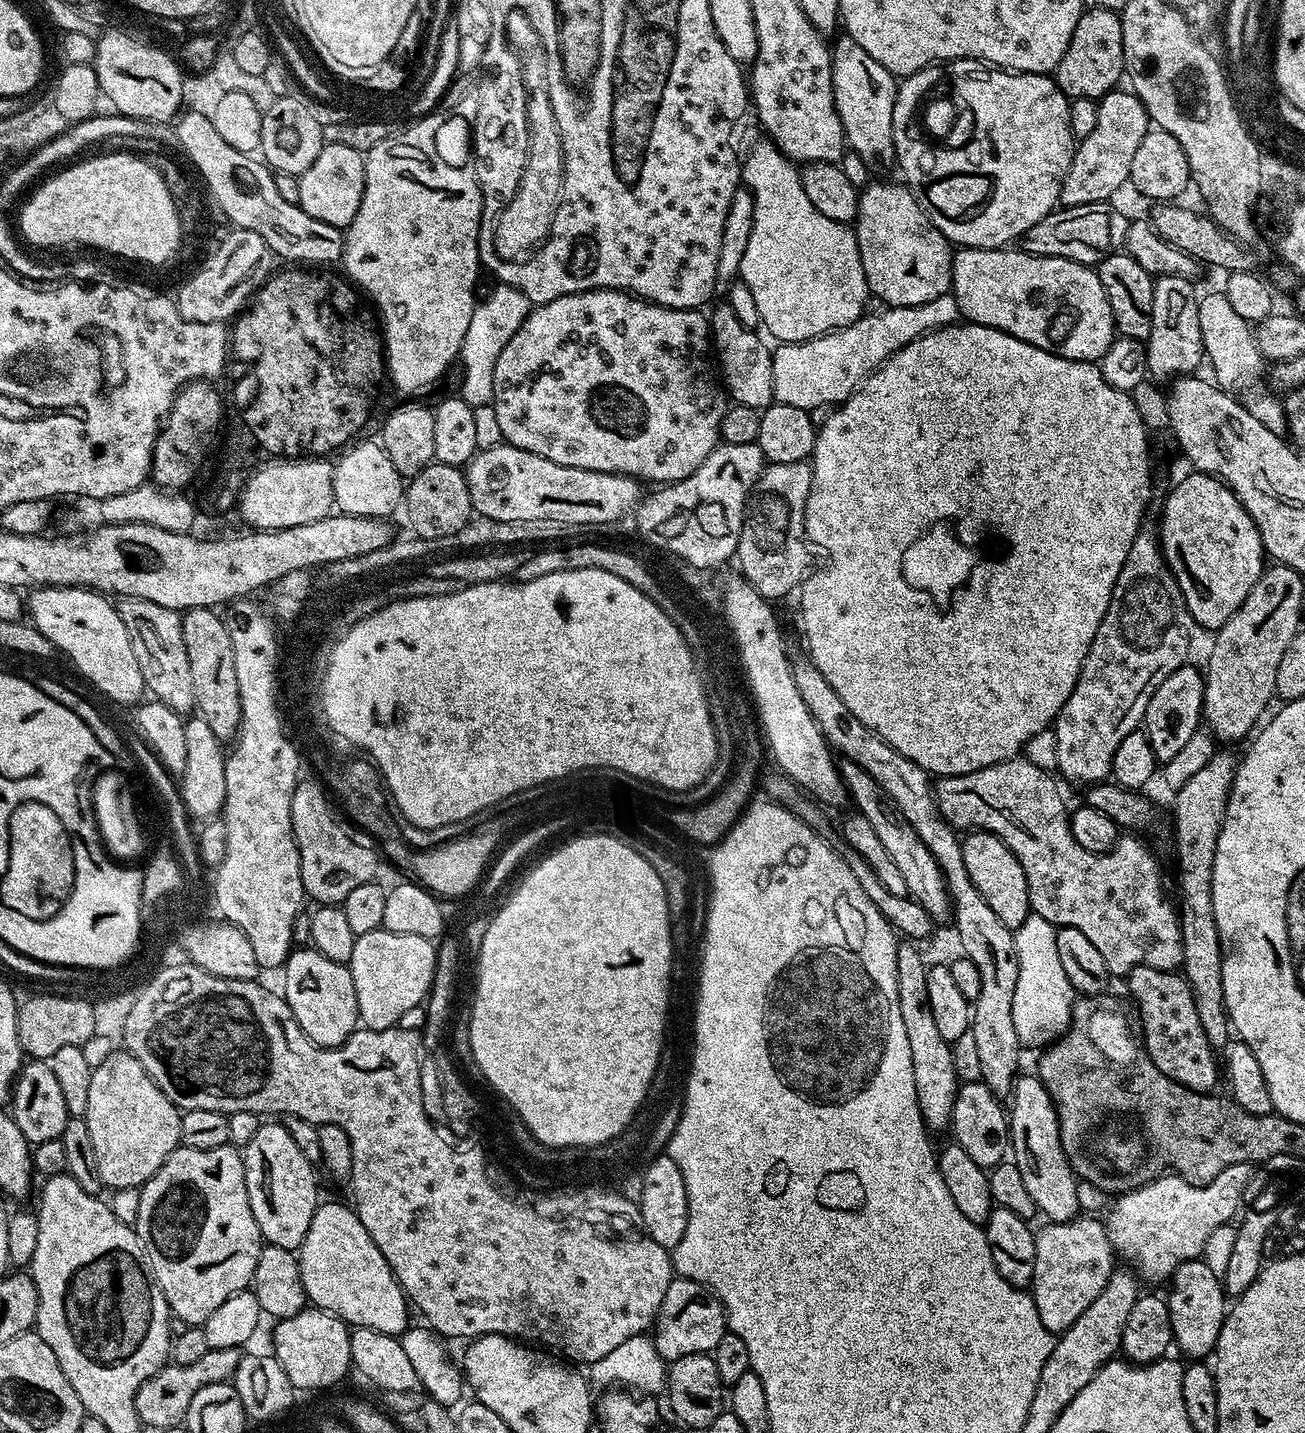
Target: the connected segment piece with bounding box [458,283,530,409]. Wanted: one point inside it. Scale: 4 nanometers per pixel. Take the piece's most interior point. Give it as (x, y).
(496, 319)

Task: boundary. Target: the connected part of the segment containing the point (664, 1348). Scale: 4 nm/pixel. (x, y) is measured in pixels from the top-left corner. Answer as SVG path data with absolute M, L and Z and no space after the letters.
M673 1278L666 1290L666 1298L662 1298L662 1306L658 1310L654 1325L654 1341L661 1358L665 1362L671 1362L678 1358L686 1358L686 1354L694 1354L695 1352L711 1354L718 1346L718 1341L722 1339L724 1331L726 1331L724 1307L719 1298L713 1294L712 1289L698 1280Z

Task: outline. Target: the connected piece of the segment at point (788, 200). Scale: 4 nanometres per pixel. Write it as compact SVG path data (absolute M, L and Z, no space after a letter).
M761 138L752 153L743 157L742 184L752 192L754 230L750 230L750 242L746 254L742 254L739 279L750 286L750 294L754 294L754 302L758 302L763 331L768 331L773 341L793 344L850 326L865 315L864 303L870 300L870 293L858 254L856 233L849 225L834 222L834 218L826 218L826 214L814 210L810 198L806 198L806 190L802 190L800 168L771 140Z

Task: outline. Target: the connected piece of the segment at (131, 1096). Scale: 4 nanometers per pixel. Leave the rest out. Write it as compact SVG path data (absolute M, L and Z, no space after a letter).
M123 1050L112 1051L108 1060L100 1068L92 1070L90 1078L90 1102L83 1116L90 1130L94 1156L97 1158L98 1174L103 1187L108 1190L118 1188L140 1188L166 1162L171 1152L181 1147L180 1118L182 1112L162 1094L148 1073L142 1071L142 1062Z

